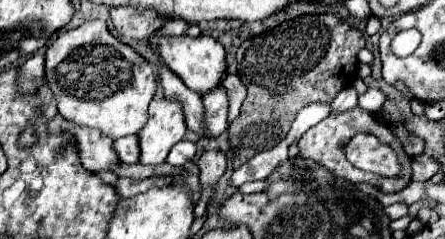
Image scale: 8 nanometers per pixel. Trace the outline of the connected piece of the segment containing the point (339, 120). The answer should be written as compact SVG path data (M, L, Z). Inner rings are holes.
M360 106L352 108L352 110L346 110L346 112L340 112L340 114L330 114L326 120L322 120L320 124L312 126L298 142L298 148L300 148L300 156L304 158L314 158L316 162L322 162L322 166L326 166L330 172L338 174L340 178L346 178L354 184L358 182L364 182L364 184L370 184L372 188L380 190L380 192L386 192L386 194L392 194L392 192L400 192L404 190L410 182L412 182L412 158L404 152L402 144L400 144L400 138L392 132L392 128L388 126L388 122L382 118L378 118L376 114L368 112L368 110L362 110ZM358 132L368 132L368 134L374 134L378 140L382 140L384 144L388 144L396 154L398 154L398 162L400 162L400 174L394 176L394 178L384 178L380 174L372 174L372 172L364 172L356 166L352 166L346 156L344 156L344 144Z

